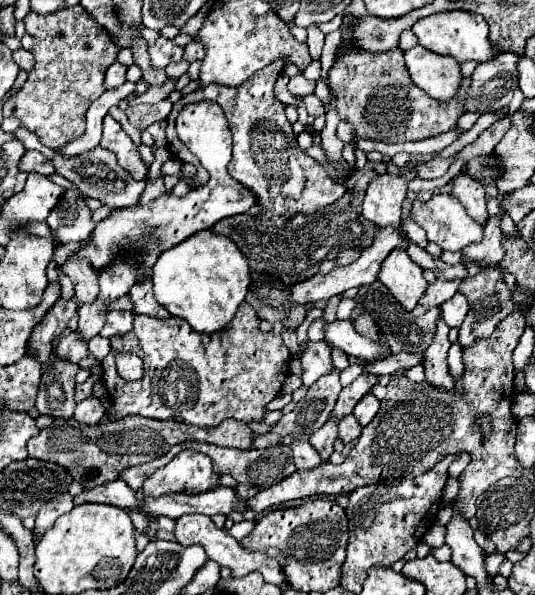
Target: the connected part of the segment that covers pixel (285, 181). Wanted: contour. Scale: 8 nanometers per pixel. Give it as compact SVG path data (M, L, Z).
M278 59L272 65L264 67L262 71L254 73L240 87L208 85L204 89L198 89L196 93L184 95L178 103L174 103L174 109L166 119L168 121L166 137L170 153L180 161L190 163L194 157L190 149L178 139L174 129L178 111L188 103L200 101L214 101L224 109L234 139L228 175L256 195L258 205L262 207L262 213L258 213L258 217L262 219L262 223L270 223L270 227L286 227L286 219L292 219L294 215L312 215L314 211L328 207L330 203L336 203L346 193L344 183L334 183L328 177L326 169L298 147L296 137L292 133L292 125L286 121L284 105L274 97L274 83L282 69L284 61Z

